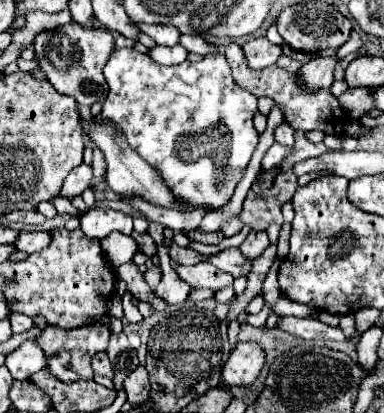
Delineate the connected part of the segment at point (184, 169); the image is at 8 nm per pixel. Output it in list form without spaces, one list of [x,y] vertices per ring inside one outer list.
[[[121,48],[111,54],[103,72],[109,84],[109,94],[99,118],[115,122],[125,132],[131,148],[137,150],[141,158],[145,158],[155,170],[161,172],[163,180],[169,184],[169,188],[181,202],[187,202],[195,210],[175,212],[153,206],[138,196],[121,196],[121,200],[141,210],[149,220],[159,222],[165,228],[171,228],[175,232],[195,230],[203,218],[201,206],[221,208],[231,200],[233,190],[243,178],[253,150],[257,148],[259,134],[253,126],[253,116],[257,114],[257,96],[249,94],[247,90],[241,90],[233,82],[229,64],[219,52],[205,56],[197,64],[185,60],[177,66],[163,66],[153,62],[147,54],[141,54],[133,48]]]

